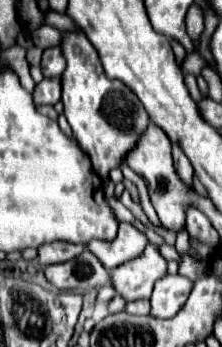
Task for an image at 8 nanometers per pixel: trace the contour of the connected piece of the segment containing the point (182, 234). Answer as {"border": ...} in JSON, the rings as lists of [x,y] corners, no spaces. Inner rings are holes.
{"border":[[[183,229],[182,231],[176,233],[175,249],[181,256],[188,254],[195,258],[197,261],[202,261],[202,258],[193,252],[193,249],[189,244],[189,234],[186,229]]]}

